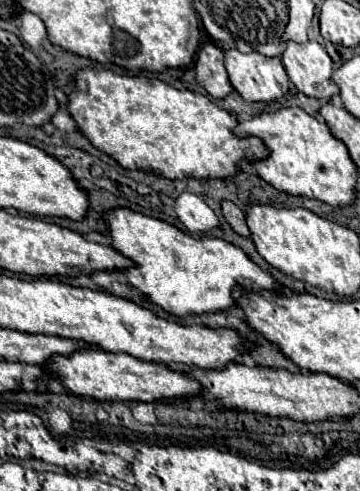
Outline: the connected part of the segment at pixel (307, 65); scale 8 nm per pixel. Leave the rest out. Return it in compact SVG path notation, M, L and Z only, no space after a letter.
M289 42L283 52L283 66L289 80L305 96L329 100L333 94L339 94L337 84L331 80L333 62L319 42Z

